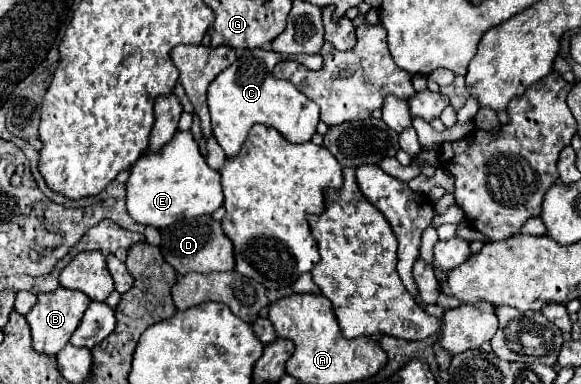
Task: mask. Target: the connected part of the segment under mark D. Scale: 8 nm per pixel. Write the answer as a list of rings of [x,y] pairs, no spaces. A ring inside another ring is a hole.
[[[197,216],[191,220],[175,222],[169,228],[161,230],[161,252],[165,260],[179,272],[219,272],[219,270],[235,270],[235,254],[233,242],[229,242],[227,234],[221,228],[221,222],[211,216]]]

